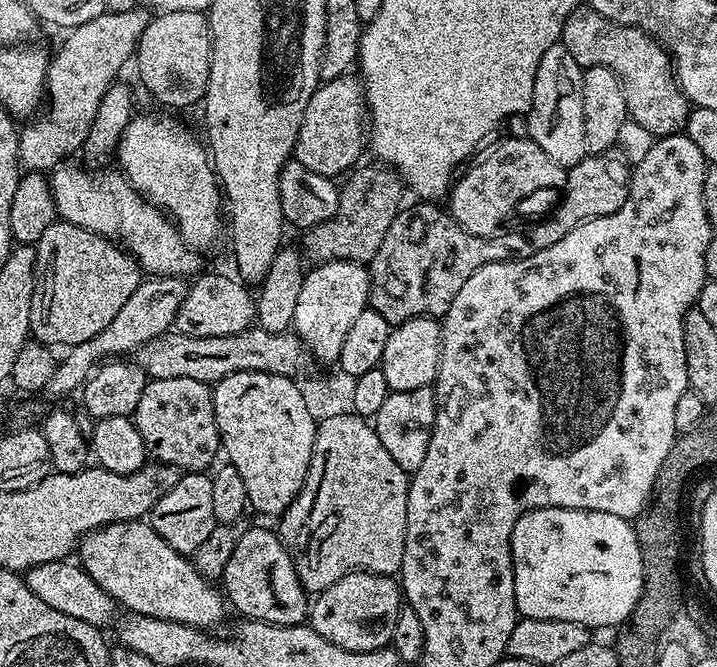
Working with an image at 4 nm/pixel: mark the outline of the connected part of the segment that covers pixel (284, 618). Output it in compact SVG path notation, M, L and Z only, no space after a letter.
M252 528L241 531L238 546L234 546L234 554L230 554L230 562L226 562L222 577L222 592L227 603L232 604L241 613L241 617L250 620L261 620L267 624L303 624L310 612L310 596L304 591L302 582L294 570L294 562L290 554L284 549L279 535L268 528Z

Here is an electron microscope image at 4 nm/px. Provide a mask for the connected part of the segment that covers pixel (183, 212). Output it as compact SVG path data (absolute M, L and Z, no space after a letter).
M137 115L126 126L126 130L120 136L120 143L118 145L118 157L120 156L120 164L118 164L119 171L124 173L125 178L130 181L136 188L136 191L149 200L155 208L159 208L161 212L167 214L172 223L175 224L176 229L180 231L180 237L183 238L184 243L193 250L205 250L220 236L220 212L222 216L222 189L216 179L216 174L212 166L209 153L206 151L205 145L200 144L179 124L176 120L171 120L168 116L140 116Z

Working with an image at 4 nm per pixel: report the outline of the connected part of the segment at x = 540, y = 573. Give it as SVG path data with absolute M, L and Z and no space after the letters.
M535 508L533 512L524 514L514 526L514 534L512 535L512 569L514 570L516 610L521 617L534 618L535 620L578 622L590 630L612 627L615 629L617 626L623 625L624 621L628 619L628 615L635 610L644 585L642 550L636 537L635 527L629 521L618 518L618 514L590 512L587 508Z

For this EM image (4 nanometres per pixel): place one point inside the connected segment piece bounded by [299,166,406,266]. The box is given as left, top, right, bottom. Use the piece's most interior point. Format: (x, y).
(370, 199)

